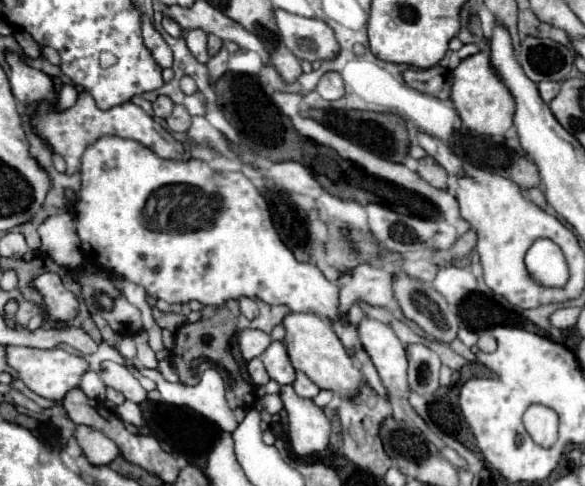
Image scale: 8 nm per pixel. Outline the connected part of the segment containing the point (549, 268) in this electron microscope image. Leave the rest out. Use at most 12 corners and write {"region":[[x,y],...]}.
{"region":[[535,239],[525,253],[531,279],[565,287],[565,255],[551,239]]}

